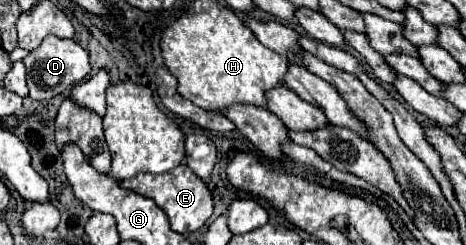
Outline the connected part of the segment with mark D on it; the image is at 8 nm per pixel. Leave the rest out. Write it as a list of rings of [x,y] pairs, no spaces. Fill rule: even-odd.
[[[46,36],[44,42],[36,50],[32,50],[22,62],[26,64],[26,80],[30,88],[30,98],[34,100],[48,100],[56,94],[62,94],[72,84],[82,82],[90,72],[88,52],[78,46],[72,38]]]

